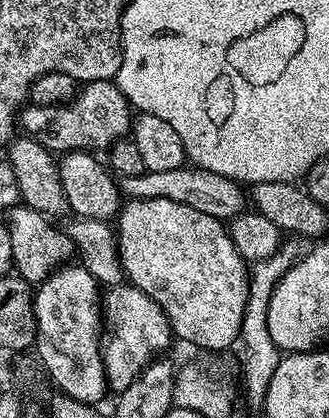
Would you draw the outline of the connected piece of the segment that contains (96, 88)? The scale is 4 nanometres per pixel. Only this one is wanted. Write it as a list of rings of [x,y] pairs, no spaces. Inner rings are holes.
[[[112,79],[86,83],[78,90],[77,96],[70,103],[60,105],[26,105],[21,108],[19,116],[19,127],[26,136],[46,137],[49,135],[47,147],[53,153],[68,153],[70,151],[88,151],[90,153],[108,152],[110,147],[120,139],[130,134],[135,122],[135,112],[130,107],[127,97],[118,89],[116,82]]]

